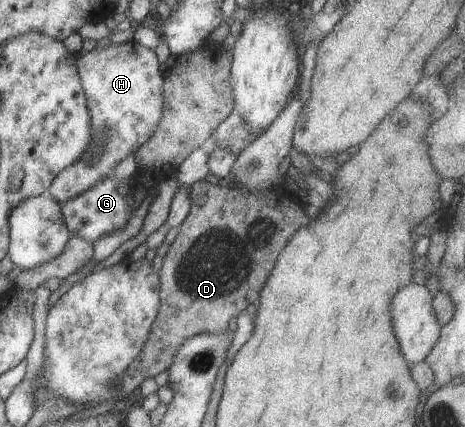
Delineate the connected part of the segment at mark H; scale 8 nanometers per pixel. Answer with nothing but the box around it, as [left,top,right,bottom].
[47,40,164,203]

